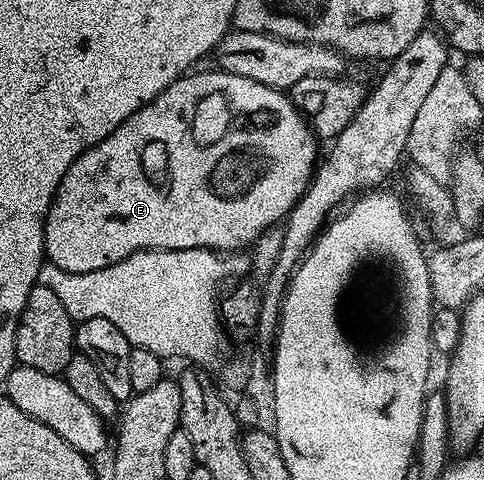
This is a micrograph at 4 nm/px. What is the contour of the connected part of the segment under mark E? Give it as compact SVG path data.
M220 68L212 69L205 70L202 74L190 72L184 78L176 78L162 94L155 96L155 100L151 100L146 106L140 106L130 118L119 124L119 128L115 128L115 132L111 132L111 136L82 152L75 164L67 168L45 221L45 257L48 265L63 268L63 272L82 274L107 268L140 250L186 250L202 246L208 250L237 252L233 250L241 250L244 246L245 249L252 247L260 234L274 229L289 216L289 211L303 197L313 179L319 162L318 135L286 91L229 74Z

